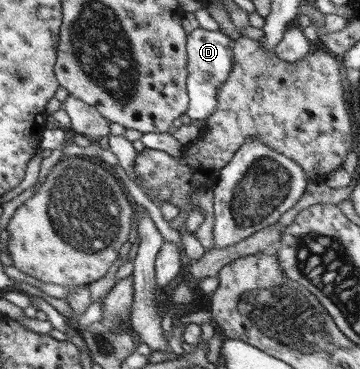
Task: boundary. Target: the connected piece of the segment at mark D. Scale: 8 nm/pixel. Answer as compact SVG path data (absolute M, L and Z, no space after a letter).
M199 28L191 31L186 37L188 57L186 88L189 96L189 107L185 114L191 120L206 120L218 106L218 89L229 77L233 69L233 49L235 41L221 31L208 31Z

